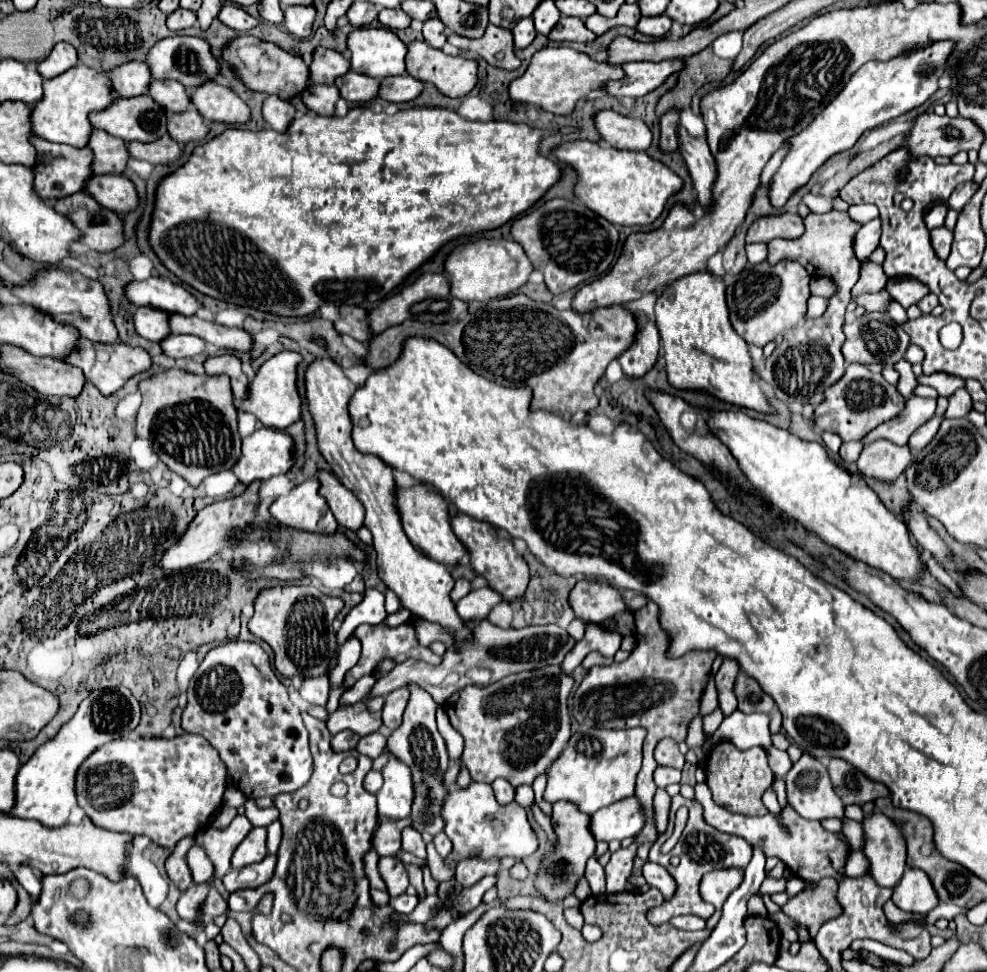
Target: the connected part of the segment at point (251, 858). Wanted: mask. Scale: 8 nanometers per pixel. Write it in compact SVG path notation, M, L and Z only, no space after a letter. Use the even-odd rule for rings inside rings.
M254 827L248 837L236 847L232 867L240 869L252 863L260 863L266 857L266 827Z

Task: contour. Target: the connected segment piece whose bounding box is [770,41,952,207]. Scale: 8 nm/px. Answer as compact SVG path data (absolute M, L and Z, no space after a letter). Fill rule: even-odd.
M932 41L928 49L918 49L916 53L908 53L908 57L885 62L870 61L860 67L846 81L842 91L824 107L824 111L818 113L804 131L790 139L790 153L784 157L780 169L774 173L770 183L772 205L782 207L792 191L802 187L828 157L840 151L848 151L864 131L884 121L890 121L930 99L932 93L938 91L938 81L946 69L944 61L948 61L948 53L952 53L952 41ZM924 65L934 67L930 77L920 77L920 67Z

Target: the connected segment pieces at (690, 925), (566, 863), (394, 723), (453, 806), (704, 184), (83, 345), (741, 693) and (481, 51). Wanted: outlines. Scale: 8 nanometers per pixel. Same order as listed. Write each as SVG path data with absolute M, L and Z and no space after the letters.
M684 915L684 917L674 917L670 921L670 925L674 925L676 929L682 929L682 931L700 931L706 927L706 921L696 915Z
M568 801L554 803L550 819L552 819L552 827L556 833L556 843L552 845L552 851L548 851L542 857L540 869L538 869L536 879L534 879L534 887L538 889L538 893L544 899L548 899L548 903L558 903L558 901L564 901L568 895L574 895L578 881L584 877L586 861L594 855L596 841L588 829L590 815L580 813L576 809L576 805L572 805Z
M396 689L392 691L390 695L386 695L386 703L384 703L384 709L382 709L382 723L394 731L400 727L400 721L402 721L402 713L406 709L406 703L408 703L408 689Z
M470 783L464 789L448 789L440 815L444 817L444 833L452 841L454 849L444 859L446 867L456 869L462 859L492 859L492 857L514 857L524 859L538 849L538 839L534 831L530 833L530 823L526 819L526 809L516 805L500 805L492 793L492 787L486 783Z
M680 125L678 127L680 137L680 155L686 161L688 173L694 181L694 189L698 191L698 203L708 209L708 203L712 203L712 183L716 177L716 163L708 149L708 143L704 137L690 137L688 131Z
M80 337L72 349L72 353L68 353L68 357L64 357L66 363L80 367L86 381L90 381L92 385L96 385L100 389L100 393L110 395L114 391L120 389L120 385L124 385L132 375L146 371L150 367L150 355L142 349L142 347L132 347L128 343L92 343L84 337Z
M738 673L734 693L738 697L738 709L744 713L770 713L774 709L772 697L764 693L764 689L746 673Z
M488 25L484 37L480 39L468 39L468 37L460 37L452 33L448 35L448 43L458 47L460 51L476 51L488 65L498 67L498 69L512 71L520 67L520 61L514 55L512 33L508 29Z

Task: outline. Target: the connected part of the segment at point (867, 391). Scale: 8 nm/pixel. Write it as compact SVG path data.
M852 363L846 367L844 377L840 377L836 385L830 385L824 391L824 401L814 409L812 425L818 431L830 431L840 435L844 443L860 441L868 431L872 431L880 423L900 415L904 411L904 405L904 397L894 385L884 381L880 373L870 373L864 365Z

